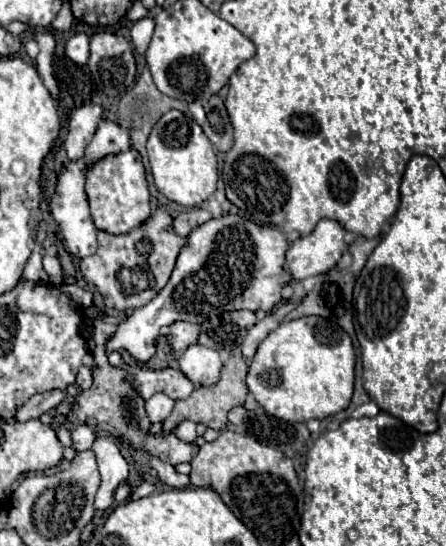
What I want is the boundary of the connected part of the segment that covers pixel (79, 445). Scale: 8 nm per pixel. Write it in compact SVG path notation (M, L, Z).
M79 425L71 431L71 439L73 439L73 447L77 451L85 451L85 449L91 449L93 447L93 441L95 441L95 433L91 427L87 425Z

